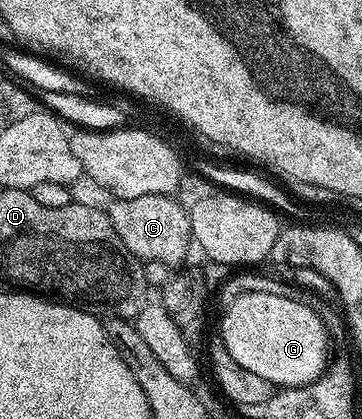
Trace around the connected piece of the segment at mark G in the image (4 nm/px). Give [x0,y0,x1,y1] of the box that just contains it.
[220,294,331,389]

